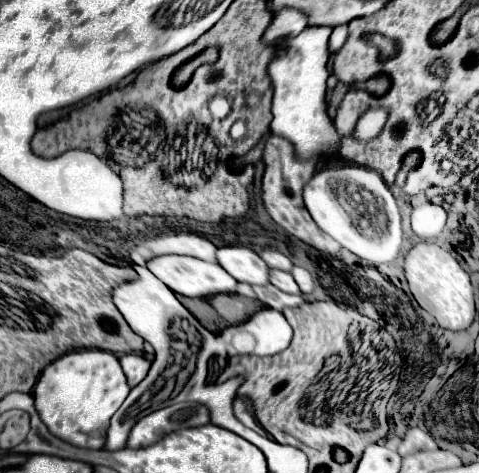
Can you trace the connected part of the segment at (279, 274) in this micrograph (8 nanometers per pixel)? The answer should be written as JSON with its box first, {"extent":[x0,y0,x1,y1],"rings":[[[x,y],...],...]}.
{"extent":[271,270,301,294],"rings":[[[273,270],[273,272],[271,272],[271,284],[277,286],[279,290],[283,290],[283,292],[289,292],[289,294],[301,294],[301,288],[297,286],[295,278],[291,276],[291,272]]]}

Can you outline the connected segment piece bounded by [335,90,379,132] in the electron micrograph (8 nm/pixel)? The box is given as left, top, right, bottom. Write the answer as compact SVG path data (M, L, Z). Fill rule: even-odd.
M357 90L357 92L347 92L345 98L341 100L339 108L337 108L337 116L335 116L335 126L339 128L339 132L347 132L357 116L367 108L367 106L379 106L379 96L373 96L365 90Z

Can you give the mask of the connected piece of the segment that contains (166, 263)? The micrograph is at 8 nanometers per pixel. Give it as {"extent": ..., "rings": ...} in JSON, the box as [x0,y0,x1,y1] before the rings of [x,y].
{"extent":[147,256,239,298],"rings":[[[157,256],[153,260],[147,262],[147,268],[167,286],[171,288],[175,294],[187,296],[187,298],[207,298],[207,296],[215,296],[215,294],[235,294],[239,282],[233,280],[231,274],[227,274],[227,270],[221,270],[221,266],[211,264],[211,262],[203,262],[191,256]]]}

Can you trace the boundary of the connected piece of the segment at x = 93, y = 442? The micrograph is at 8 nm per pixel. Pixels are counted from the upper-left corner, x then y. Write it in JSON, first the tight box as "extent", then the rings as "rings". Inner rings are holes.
{"extent":[33,350,131,448],"rings":[[[77,350],[77,352],[69,352],[65,356],[61,356],[59,360],[51,362],[39,376],[39,382],[33,390],[33,398],[35,398],[35,408],[41,416],[41,420],[45,422],[45,426],[49,428],[49,432],[73,446],[79,448],[101,448],[105,442],[105,434],[109,428],[109,420],[111,416],[119,410],[119,406],[123,404],[123,400],[129,396],[131,388],[127,386],[127,378],[121,370],[119,358],[111,352],[105,350]]]}

